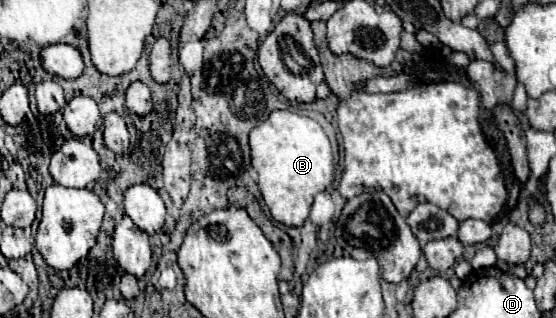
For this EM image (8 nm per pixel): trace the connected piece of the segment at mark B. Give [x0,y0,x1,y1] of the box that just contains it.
[250,110,334,226]

